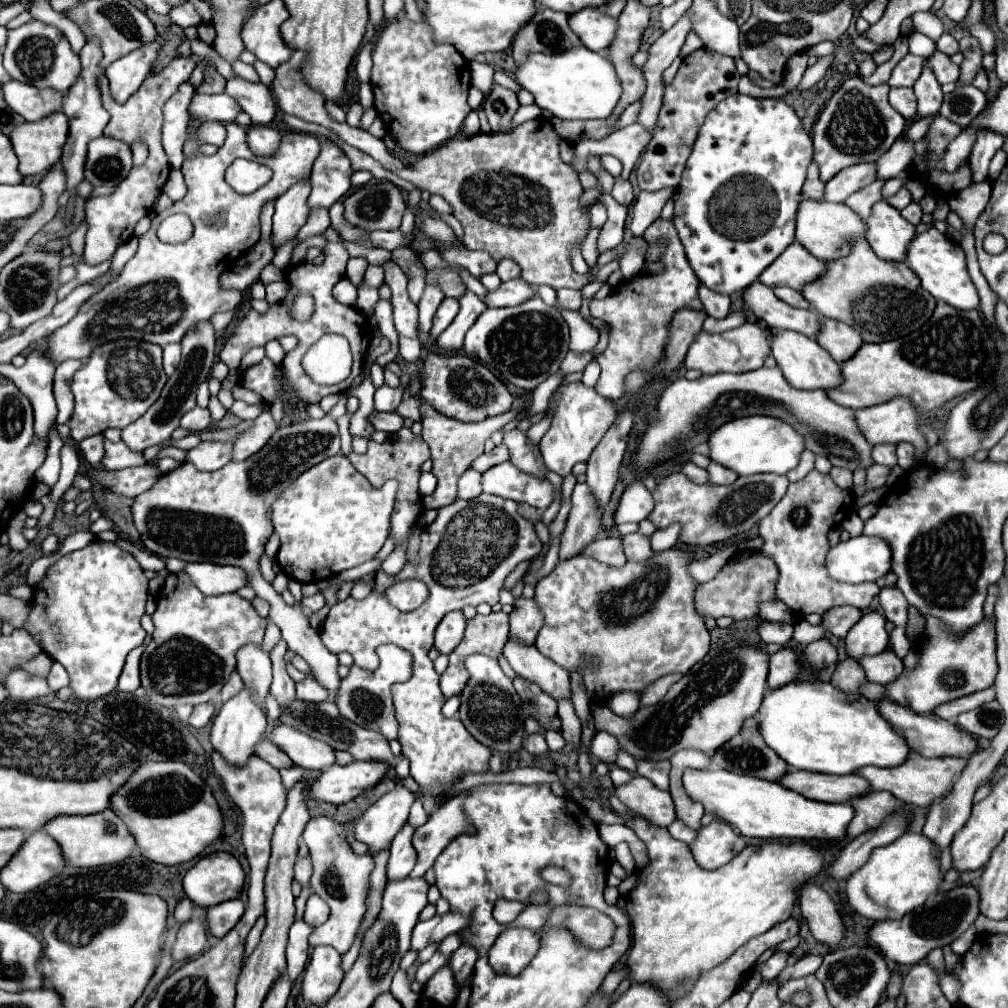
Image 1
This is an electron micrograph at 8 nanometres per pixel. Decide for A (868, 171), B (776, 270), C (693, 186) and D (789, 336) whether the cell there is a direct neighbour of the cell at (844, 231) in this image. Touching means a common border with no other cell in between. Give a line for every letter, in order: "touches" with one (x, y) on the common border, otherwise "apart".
A: touches (834, 201)
B: touches (809, 251)
C: touches (795, 219)
D: apart

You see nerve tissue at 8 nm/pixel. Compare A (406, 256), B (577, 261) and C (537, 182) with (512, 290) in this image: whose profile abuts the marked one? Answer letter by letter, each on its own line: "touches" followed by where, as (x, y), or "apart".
A: apart
B: apart
C: touches (527, 281)

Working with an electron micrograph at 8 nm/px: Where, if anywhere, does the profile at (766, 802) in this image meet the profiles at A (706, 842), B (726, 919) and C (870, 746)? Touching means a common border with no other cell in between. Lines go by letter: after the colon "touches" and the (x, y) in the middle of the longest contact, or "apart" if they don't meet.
A: touches (731, 826)
B: touches (802, 840)
C: apart

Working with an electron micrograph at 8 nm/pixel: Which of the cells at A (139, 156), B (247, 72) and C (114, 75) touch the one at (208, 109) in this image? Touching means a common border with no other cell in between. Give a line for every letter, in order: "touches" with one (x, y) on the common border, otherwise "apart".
A: apart
B: apart
C: apart

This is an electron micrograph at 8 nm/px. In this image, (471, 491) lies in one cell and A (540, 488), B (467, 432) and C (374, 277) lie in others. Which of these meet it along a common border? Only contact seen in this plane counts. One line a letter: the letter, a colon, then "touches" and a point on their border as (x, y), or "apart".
A: touches (481, 483)
B: touches (458, 480)
C: apart

